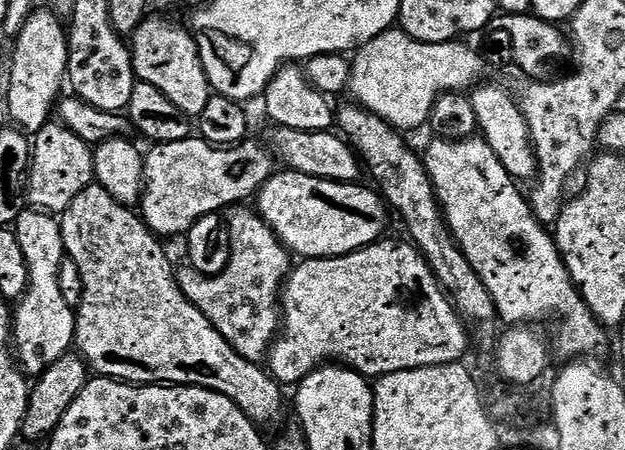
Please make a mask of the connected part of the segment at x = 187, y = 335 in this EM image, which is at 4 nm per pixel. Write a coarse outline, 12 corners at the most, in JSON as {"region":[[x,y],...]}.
{"region":[[90,184],[61,213],[92,373],[204,388],[256,426],[284,389],[179,289],[160,237]]}

